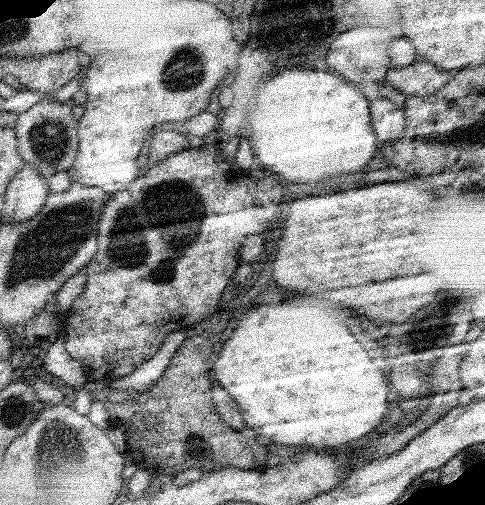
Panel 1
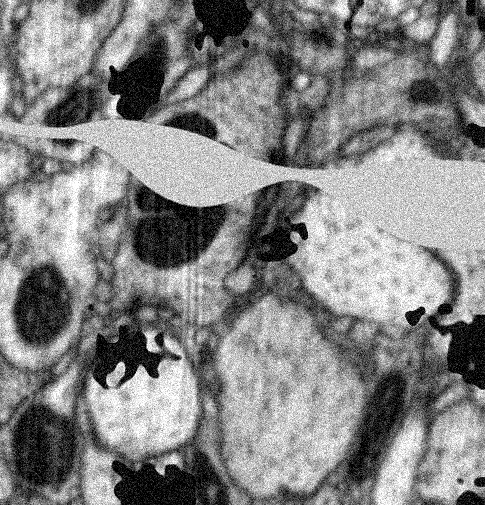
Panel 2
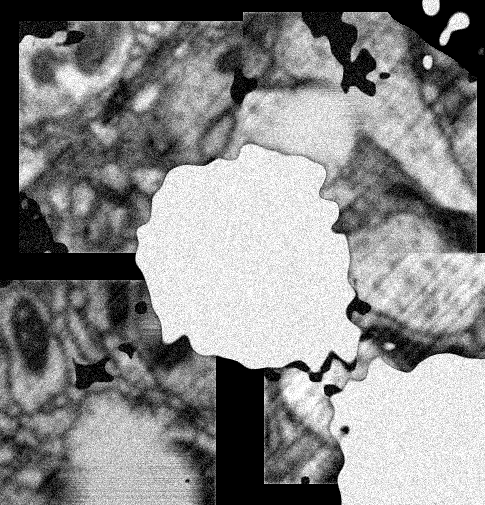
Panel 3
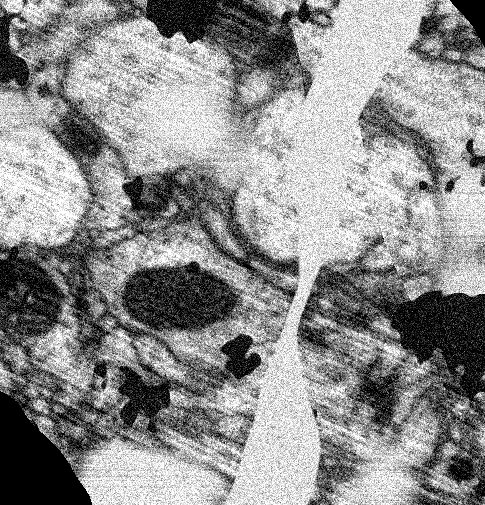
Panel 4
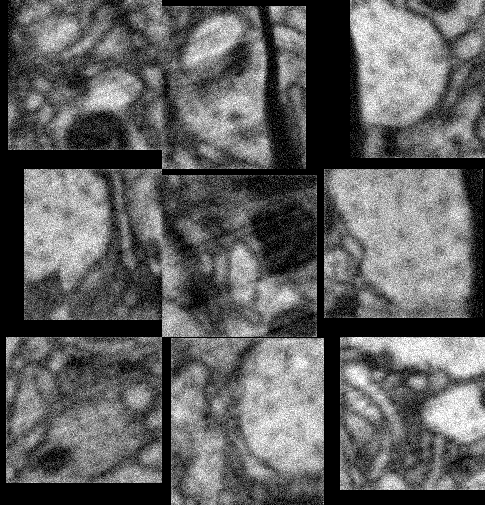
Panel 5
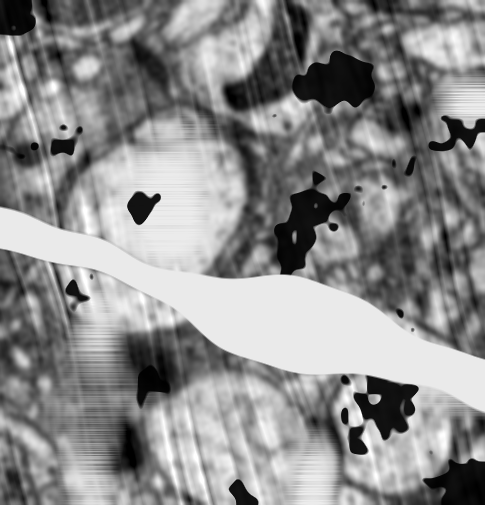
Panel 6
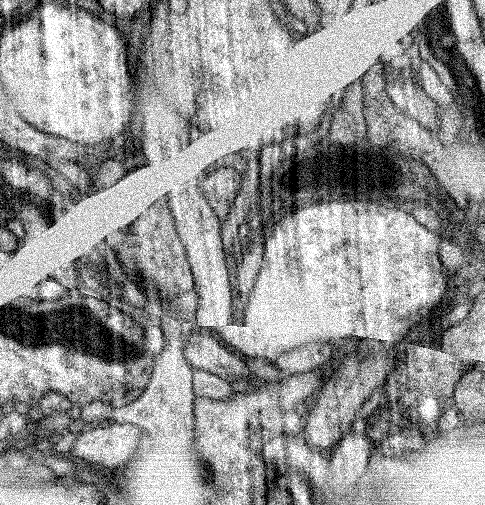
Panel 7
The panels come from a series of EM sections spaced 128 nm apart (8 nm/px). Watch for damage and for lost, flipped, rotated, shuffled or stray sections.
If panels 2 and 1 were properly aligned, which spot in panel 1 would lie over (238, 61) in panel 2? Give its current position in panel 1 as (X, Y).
(77, 326)

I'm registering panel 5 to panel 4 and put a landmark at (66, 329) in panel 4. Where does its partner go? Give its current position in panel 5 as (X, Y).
(83, 89)

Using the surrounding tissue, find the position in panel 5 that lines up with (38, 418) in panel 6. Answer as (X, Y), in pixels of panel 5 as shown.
(209, 223)

